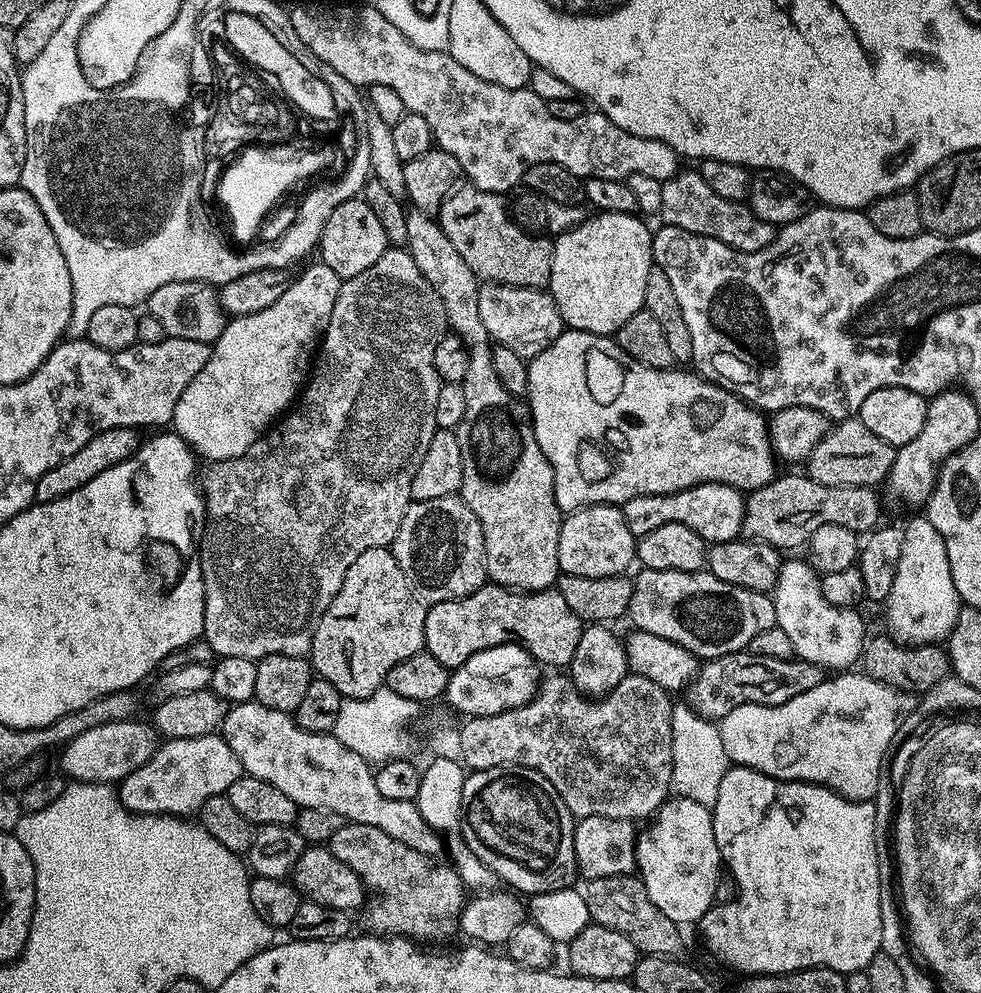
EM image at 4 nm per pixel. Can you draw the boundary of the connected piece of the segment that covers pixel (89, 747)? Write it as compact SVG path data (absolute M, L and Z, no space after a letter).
M134 719L108 721L78 734L63 747L63 775L73 781L111 783L123 781L135 768L141 768L156 753L158 732L151 723L139 724Z

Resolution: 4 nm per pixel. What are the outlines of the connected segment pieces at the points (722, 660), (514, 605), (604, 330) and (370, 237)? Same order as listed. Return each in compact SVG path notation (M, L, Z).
M732 652L699 665L698 671L687 685L687 707L703 720L719 722L730 710L743 704L781 704L806 690L818 686L826 678L825 669L814 662L799 658L775 660L765 656L754 656L751 652Z
M488 582L460 600L443 600L428 608L424 648L438 658L442 666L455 670L465 667L471 661L468 659L479 652L488 652L503 644L521 644L533 656L529 656L533 661L553 664L556 667L553 669L560 670L563 664L564 667L571 665L584 629L578 614L566 606L558 591L521 592Z
M600 212L593 220L592 217L585 219L583 224L578 224L555 237L547 291L552 293L560 317L569 329L599 336L612 336L627 320L634 318L634 314L642 311L646 298L646 274L650 274L654 266L654 232L643 222L645 223L639 215L631 212Z
M363 198L341 199L337 203L336 209L330 214L330 218L323 221L324 229L318 245L318 253L320 252L321 256L319 259L324 267L334 270L334 274L338 274L341 281L362 274L362 270L370 270L370 266L374 266L374 262L378 262L378 258L382 258L382 254L387 252L390 247L386 238L386 230L382 228L382 222L378 222L378 214L374 214L374 210L370 210L370 206Z

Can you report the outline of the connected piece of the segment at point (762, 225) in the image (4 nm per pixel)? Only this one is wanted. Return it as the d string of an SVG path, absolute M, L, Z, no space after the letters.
M692 170L688 174L673 175L660 185L659 219L664 224L672 224L675 228L690 230L690 234L698 234L706 238L714 238L718 242L726 242L741 252L757 252L765 248L774 238L773 225L759 220L747 203L721 198L714 194L710 186L701 178L699 171Z

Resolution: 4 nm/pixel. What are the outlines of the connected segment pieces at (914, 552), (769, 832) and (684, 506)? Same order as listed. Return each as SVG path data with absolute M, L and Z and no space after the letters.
M926 516L912 518L903 525L902 551L884 607L887 635L903 646L930 646L947 639L960 616L962 599L951 577L945 540Z
M739 766L729 767L727 774L722 778L722 786L718 786L718 798L716 802L710 806L712 819L716 825L714 830L714 842L718 842L718 850L723 867L731 872L736 879L736 888L738 889L738 903L740 906L740 924L752 924L752 951L756 958L763 958L767 955L767 969L769 976L778 974L779 972L797 972L803 968L833 968L842 973L862 972L868 967L868 963L876 957L880 951L880 939L882 938L882 906L880 901L882 893L880 893L880 856L876 853L876 808L872 800L847 800L845 796L840 796L837 792L829 788L824 788L821 784L803 784L800 780L775 780L773 776L762 774L753 768L742 768Z
M699 484L670 494L646 492L638 498L630 498L623 504L622 511L626 526L634 537L650 534L650 530L658 530L658 526L678 522L682 526L690 526L690 530L713 545L737 539L744 525L745 499L745 493L738 488L730 488L725 484Z

